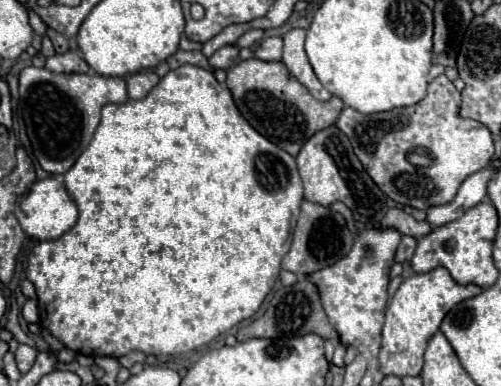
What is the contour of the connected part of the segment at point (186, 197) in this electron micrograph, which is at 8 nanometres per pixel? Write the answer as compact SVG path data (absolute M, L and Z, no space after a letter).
M183 65L169 71L147 97L141 101L127 101L121 105L105 105L101 123L75 165L63 175L65 187L79 209L79 221L71 231L55 241L39 241L29 255L27 279L35 285L41 325L57 337L67 349L83 355L109 355L121 357L131 351L145 355L174 356L207 345L223 331L231 329L243 319L249 319L263 303L271 287L275 285L281 269L281 259L287 253L291 215L303 201L303 185L297 173L295 157L273 145L259 135L239 113L229 89L221 85L211 71L197 65Z

